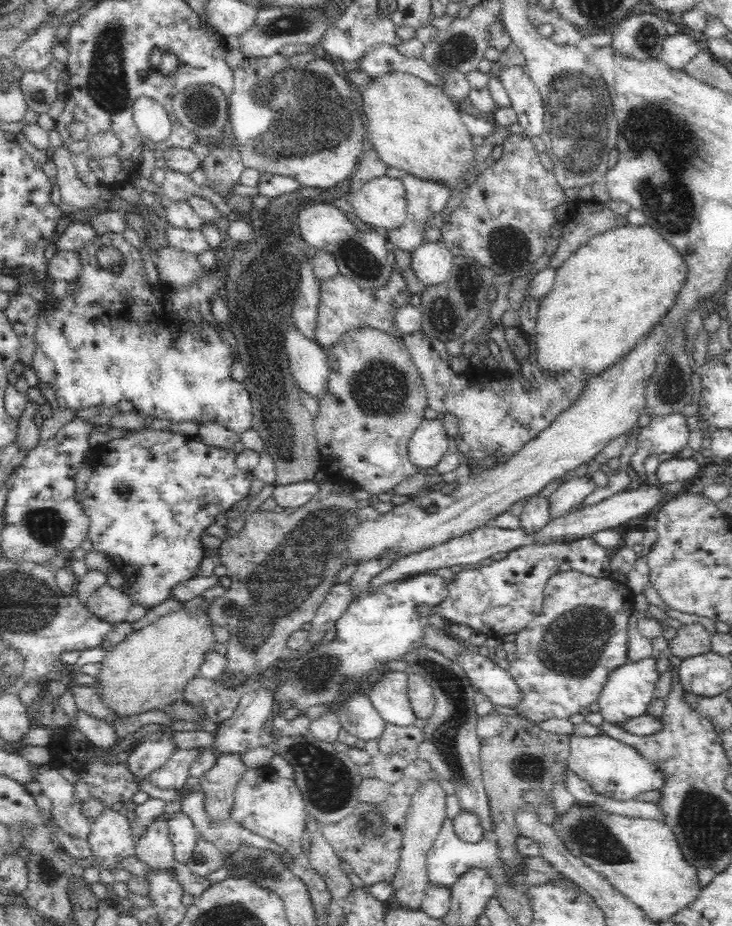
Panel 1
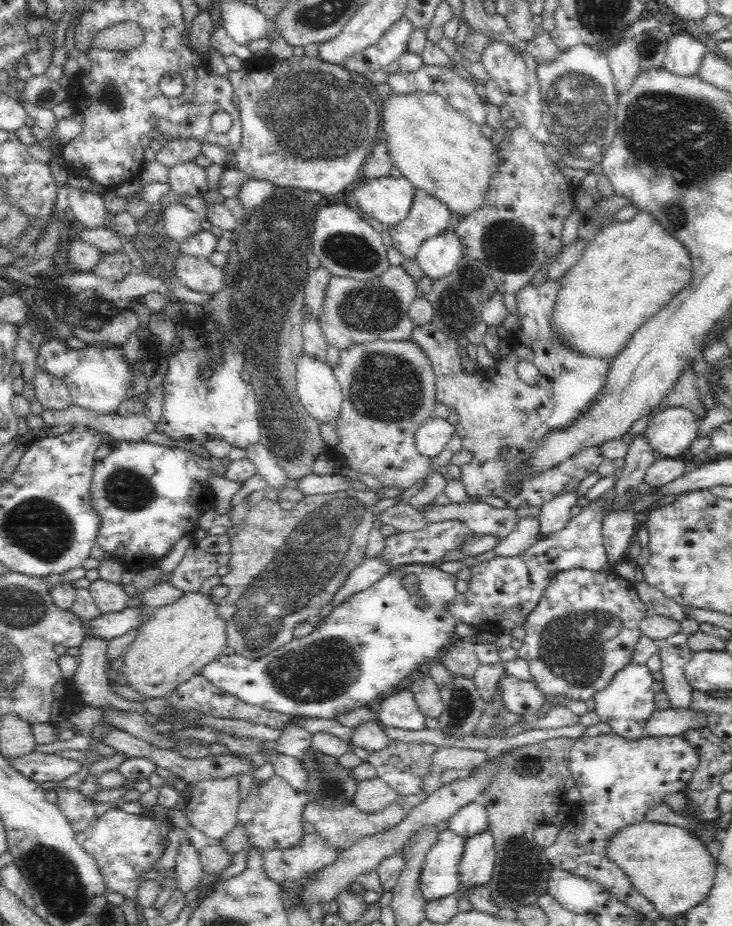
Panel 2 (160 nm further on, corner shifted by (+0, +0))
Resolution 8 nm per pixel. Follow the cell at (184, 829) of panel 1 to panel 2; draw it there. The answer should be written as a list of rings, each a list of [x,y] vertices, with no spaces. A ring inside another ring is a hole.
[[[190,840],[182,842],[178,848],[175,874],[177,876],[176,887],[186,896],[195,890],[205,876],[204,868],[200,863],[199,853],[194,849]]]

